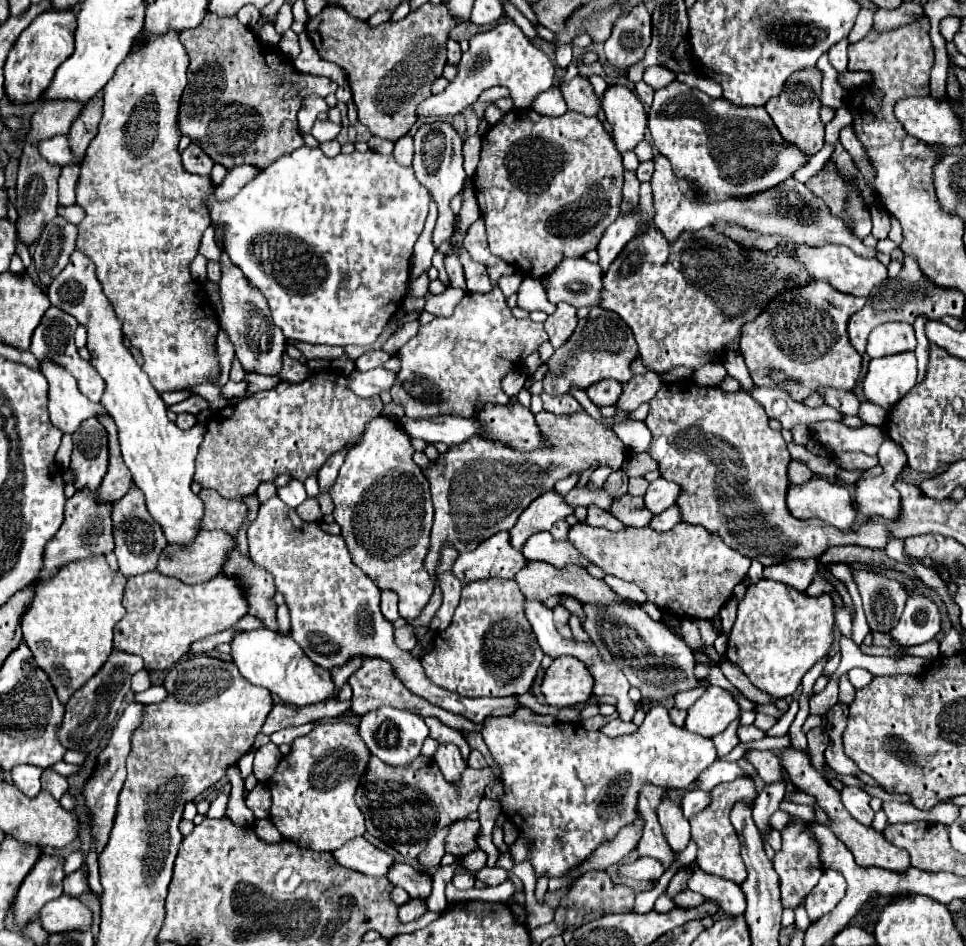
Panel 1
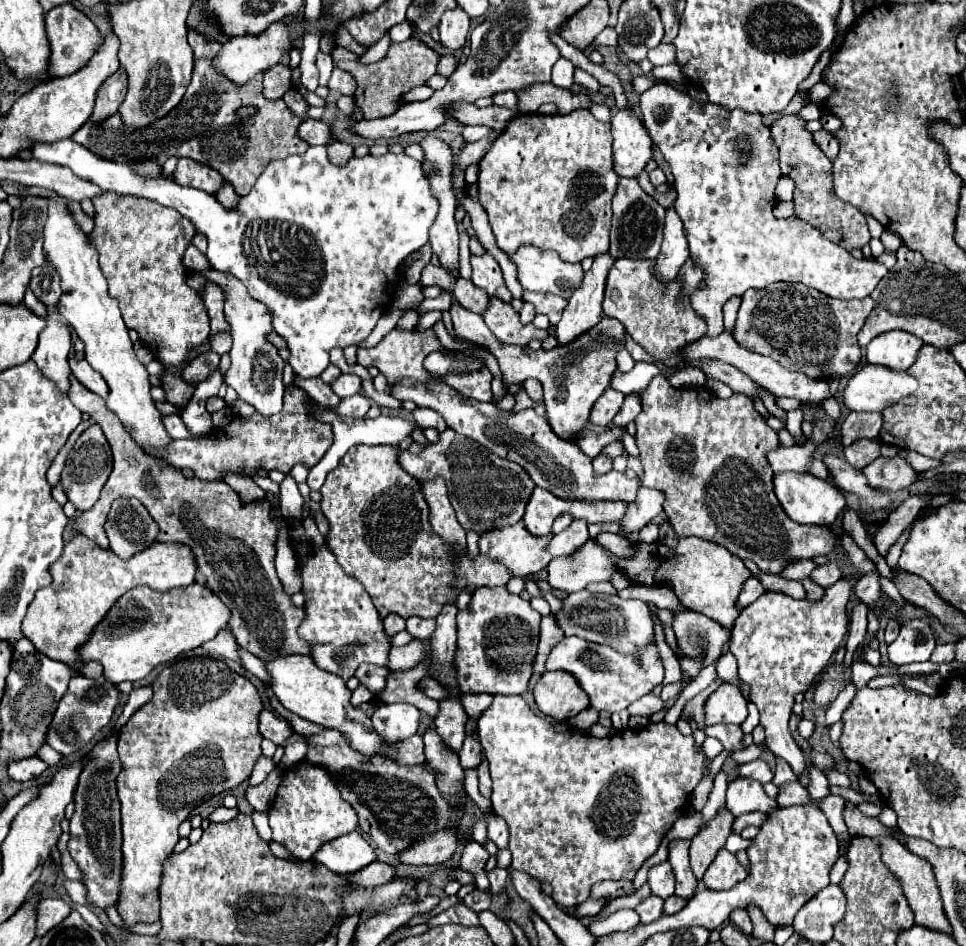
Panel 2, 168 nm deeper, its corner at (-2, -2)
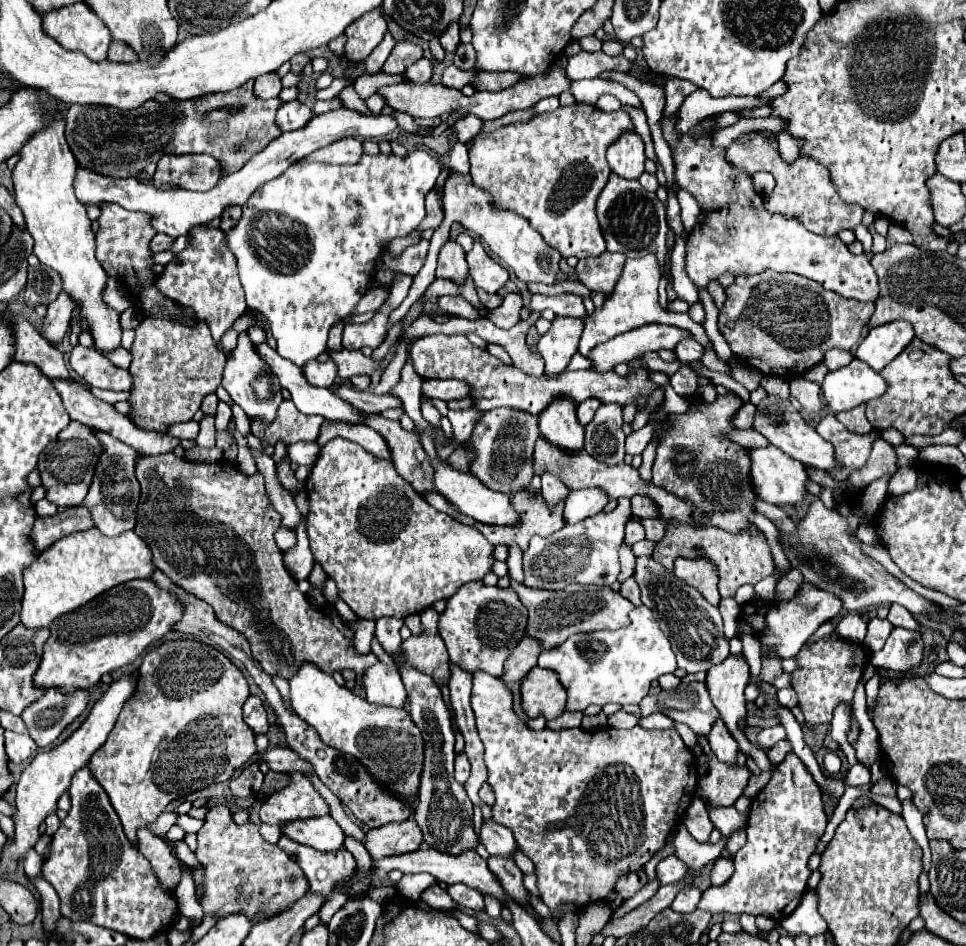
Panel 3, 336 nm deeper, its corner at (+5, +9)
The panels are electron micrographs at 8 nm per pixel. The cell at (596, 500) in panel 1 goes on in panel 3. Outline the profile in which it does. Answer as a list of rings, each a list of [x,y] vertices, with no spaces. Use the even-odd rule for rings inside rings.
[[[603,403],[593,421],[585,427],[585,451],[605,465],[617,465],[625,457],[623,407],[619,403]]]

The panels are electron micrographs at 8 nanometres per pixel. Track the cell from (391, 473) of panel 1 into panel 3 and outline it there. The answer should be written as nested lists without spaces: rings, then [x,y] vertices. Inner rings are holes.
[[[331,439],[319,453],[313,469],[311,469],[311,477],[307,477],[305,481],[305,491],[309,495],[309,513],[307,513],[307,535],[311,541],[311,553],[315,557],[315,561],[323,567],[323,571],[327,573],[329,579],[335,581],[337,589],[339,589],[339,597],[351,607],[351,611],[361,617],[361,619],[379,619],[379,617],[397,617],[397,619],[405,619],[407,615],[413,615],[417,611],[425,611],[429,605],[433,605],[433,601],[437,599],[449,599],[453,593],[457,593],[457,589],[465,583],[471,581],[479,581],[483,579],[483,575],[487,571],[491,571],[493,565],[493,545],[489,545],[485,541],[485,537],[475,531],[473,527],[461,525],[455,519],[451,519],[447,513],[441,513],[437,509],[433,509],[417,491],[413,491],[413,487],[401,477],[397,475],[393,463],[385,461],[385,459],[377,459],[375,455],[371,455],[369,451],[365,451],[363,447],[357,447],[357,443],[347,441],[347,439]]]

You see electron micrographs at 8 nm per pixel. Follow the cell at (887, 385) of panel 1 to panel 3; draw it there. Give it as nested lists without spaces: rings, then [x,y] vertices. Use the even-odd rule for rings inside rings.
[[[853,359],[849,365],[829,371],[821,385],[821,391],[825,407],[831,415],[837,415],[875,397],[881,397],[887,391],[887,383],[867,363]]]

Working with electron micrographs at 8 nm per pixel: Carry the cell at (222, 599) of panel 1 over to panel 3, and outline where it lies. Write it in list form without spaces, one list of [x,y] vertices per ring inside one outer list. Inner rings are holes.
[[[133,579],[117,585],[89,603],[59,615],[49,625],[51,635],[45,641],[33,685],[37,689],[55,687],[61,693],[91,689],[99,683],[101,675],[133,663],[149,645],[161,641],[165,633],[173,631],[173,623],[177,623],[181,615],[181,603],[149,579]]]

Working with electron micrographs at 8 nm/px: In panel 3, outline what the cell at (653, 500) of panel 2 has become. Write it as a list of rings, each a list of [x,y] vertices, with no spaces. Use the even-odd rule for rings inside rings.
[[[619,499],[619,507],[609,513],[597,513],[575,525],[565,525],[549,537],[533,537],[523,553],[523,585],[533,589],[563,589],[569,583],[613,585],[619,575],[619,547],[625,535],[625,523],[631,515],[631,501]]]

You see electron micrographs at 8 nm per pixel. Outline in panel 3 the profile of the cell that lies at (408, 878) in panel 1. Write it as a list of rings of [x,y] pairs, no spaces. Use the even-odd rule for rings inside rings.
[[[285,835],[279,839],[277,845],[303,869],[303,873],[305,873],[305,877],[307,877],[307,881],[309,881],[311,891],[327,897],[325,905],[319,909],[319,915],[321,915],[321,923],[329,923],[329,919],[331,919],[331,917],[347,903],[347,899],[349,899],[347,895],[343,895],[343,893],[339,891],[339,885],[345,883],[345,881],[349,881],[349,879],[353,877],[353,873],[355,873],[357,863],[355,863],[353,855],[351,855],[347,849],[341,849],[341,851],[313,851],[313,847],[305,847],[305,845],[301,845],[301,843],[295,843],[295,841],[291,841],[291,839],[285,837]]]

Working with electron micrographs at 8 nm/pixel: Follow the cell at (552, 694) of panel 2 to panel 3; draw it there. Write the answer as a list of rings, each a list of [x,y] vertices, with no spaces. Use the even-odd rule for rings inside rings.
[[[533,667],[521,679],[521,707],[531,719],[559,717],[565,711],[565,701],[565,689],[553,671]]]

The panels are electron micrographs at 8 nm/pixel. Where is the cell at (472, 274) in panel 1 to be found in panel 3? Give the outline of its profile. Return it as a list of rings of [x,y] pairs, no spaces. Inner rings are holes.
[[[475,241],[473,249],[467,253],[467,263],[469,263],[469,275],[475,287],[487,293],[497,293],[497,289],[501,289],[509,279],[507,269],[501,267],[497,261],[493,261],[485,253],[479,241]]]

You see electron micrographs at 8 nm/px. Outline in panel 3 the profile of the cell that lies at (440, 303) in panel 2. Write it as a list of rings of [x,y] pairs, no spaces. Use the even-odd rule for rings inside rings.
[[[509,293],[509,295],[505,297],[505,301],[503,301],[501,307],[489,311],[487,319],[493,321],[493,323],[495,323],[497,327],[501,327],[501,329],[511,329],[513,325],[517,325],[517,323],[521,321],[521,317],[519,317],[521,307],[523,307],[521,295]]]

